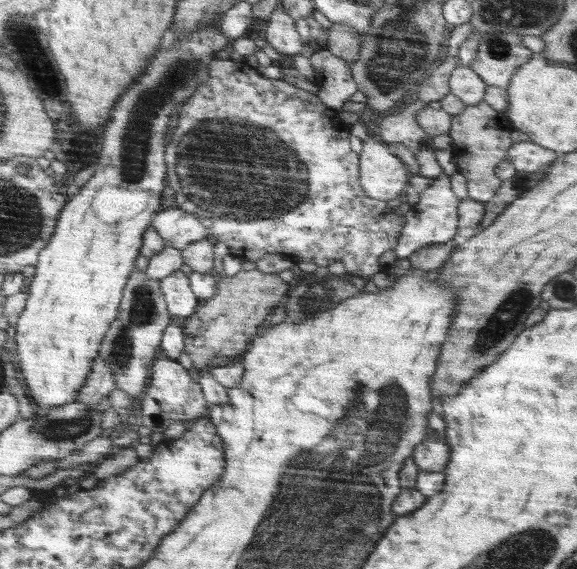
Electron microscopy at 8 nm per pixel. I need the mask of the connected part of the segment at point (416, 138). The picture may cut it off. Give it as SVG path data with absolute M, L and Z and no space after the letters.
M415 100L403 112L385 117L380 124L378 139L392 146L400 142L407 146L414 154L426 146L424 138L430 136L417 124L416 114L427 104L422 100Z

